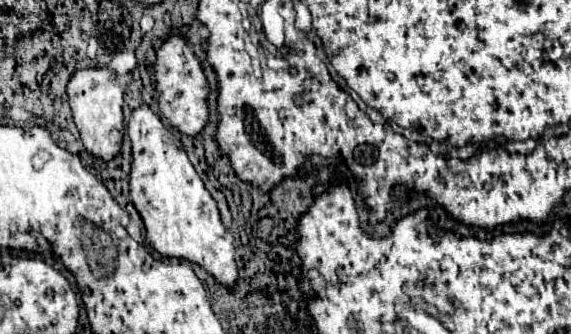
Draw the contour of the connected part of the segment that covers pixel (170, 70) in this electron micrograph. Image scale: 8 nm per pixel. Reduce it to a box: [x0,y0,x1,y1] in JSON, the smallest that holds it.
[157,37,207,135]

